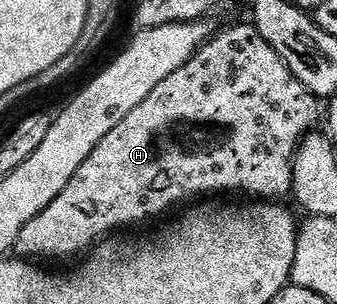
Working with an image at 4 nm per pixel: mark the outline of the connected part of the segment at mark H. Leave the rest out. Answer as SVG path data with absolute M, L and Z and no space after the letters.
M246 22L236 25L235 28L226 28L219 36L218 33L211 35L210 39L198 49L196 55L187 64L180 66L180 70L176 70L176 74L168 74L168 78L164 78L164 82L160 82L160 86L156 86L156 90L152 90L152 94L148 94L148 98L144 98L144 102L140 102L140 106L136 106L136 110L132 110L132 114L128 114L124 122L120 122L120 126L116 126L116 130L112 130L112 134L108 134L108 138L104 138L104 142L100 142L100 146L92 150L92 154L88 154L88 162L84 162L84 166L80 166L76 174L72 174L68 186L64 186L64 190L56 194L56 199L48 202L48 206L44 206L44 210L40 210L40 214L36 214L36 218L32 218L32 222L28 222L24 230L20 230L20 238L16 245L17 255L22 258L33 258L38 262L66 260L69 256L78 258L111 234L119 230L130 230L126 228L132 227L133 224L142 224L145 220L154 220L177 204L185 205L187 202L209 197L206 196L209 192L242 192L246 188L247 194L250 195L247 197L261 198L266 202L281 201L286 198L282 196L291 195L294 186L294 156L298 153L298 145L307 134L317 129L314 128L317 124L319 127L319 97L313 96L300 82L300 78L296 78L296 74L292 74L292 70L284 66L280 54L276 54L276 50L272 50L272 46L268 46L268 42L260 38L253 23Z

